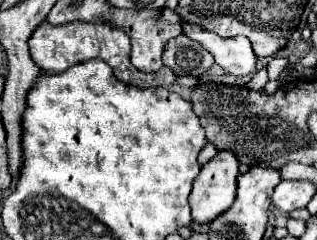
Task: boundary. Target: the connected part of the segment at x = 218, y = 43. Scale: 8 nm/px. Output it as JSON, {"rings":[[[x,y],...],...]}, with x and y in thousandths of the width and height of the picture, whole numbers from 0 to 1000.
{"rings":[[[580,92],[580,142],[599,150],[606,167],[631,175],[694,267],[713,300],[763,325],[789,317],[808,300],[808,225],[795,208],[795,183],[776,150],[744,150],[744,158],[694,158],[675,133],[637,125],[612,100]]]}

